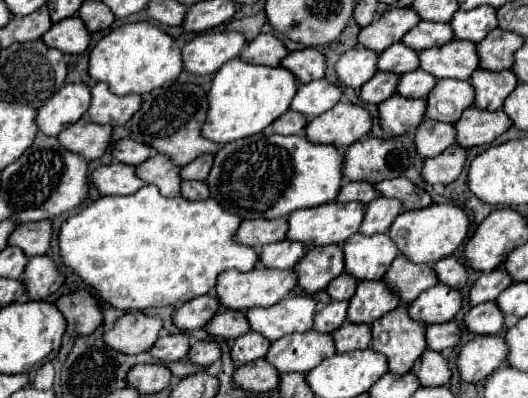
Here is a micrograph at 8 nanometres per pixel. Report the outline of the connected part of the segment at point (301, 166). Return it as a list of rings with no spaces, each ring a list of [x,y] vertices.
[[[254,134],[252,138],[242,138],[240,142],[230,142],[224,146],[214,160],[212,172],[208,176],[210,196],[216,198],[224,210],[238,214],[246,220],[250,218],[280,218],[288,216],[300,208],[314,208],[336,200],[342,186],[344,154],[330,144],[312,144],[306,136],[280,136],[280,134]]]

